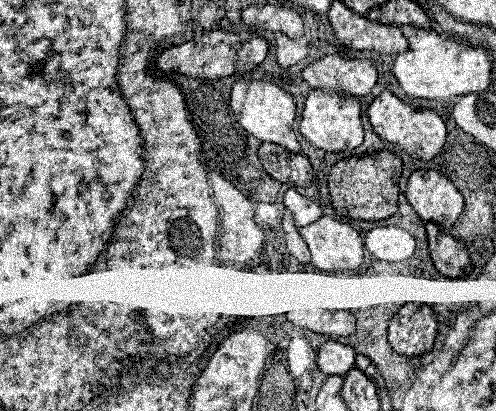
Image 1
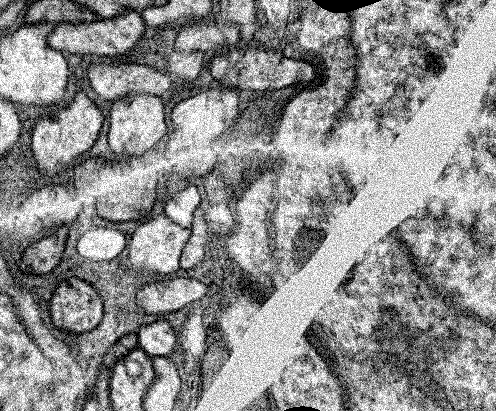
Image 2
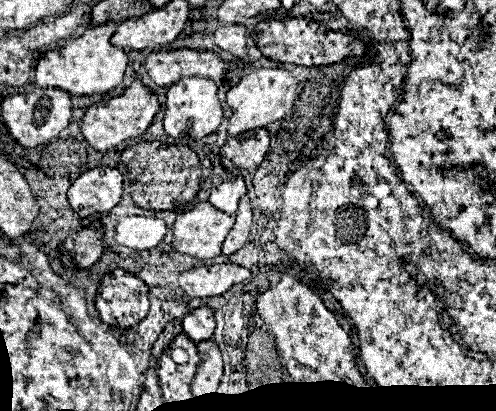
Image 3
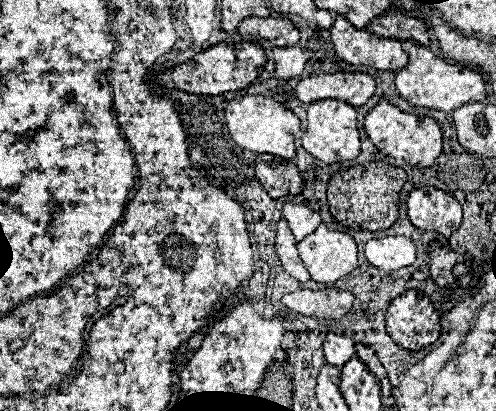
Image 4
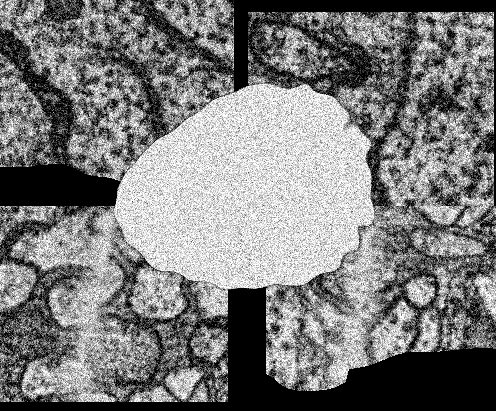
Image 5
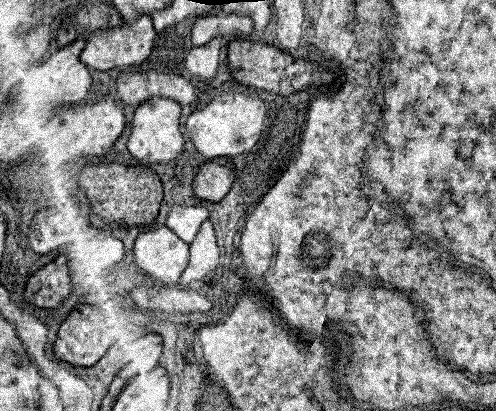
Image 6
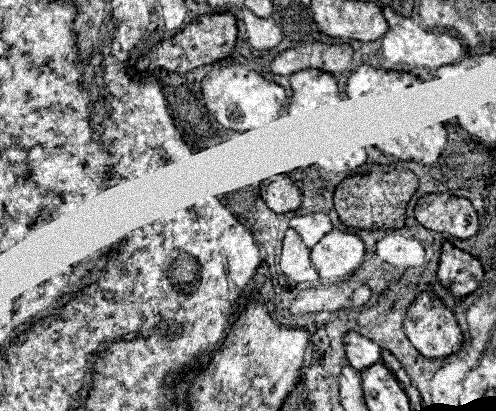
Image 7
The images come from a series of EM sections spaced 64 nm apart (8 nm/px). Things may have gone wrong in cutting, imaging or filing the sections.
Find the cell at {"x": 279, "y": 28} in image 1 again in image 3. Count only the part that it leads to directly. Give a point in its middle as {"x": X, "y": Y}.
{"x": 237, "y": 10}

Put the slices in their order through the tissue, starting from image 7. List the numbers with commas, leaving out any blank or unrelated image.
7, 6, 5, 4, 3, 2, 1

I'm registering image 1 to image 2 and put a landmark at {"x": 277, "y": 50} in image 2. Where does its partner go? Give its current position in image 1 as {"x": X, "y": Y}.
{"x": 200, "y": 30}

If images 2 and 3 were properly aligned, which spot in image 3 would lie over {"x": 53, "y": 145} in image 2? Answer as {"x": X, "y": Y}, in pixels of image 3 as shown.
{"x": 102, "y": 131}

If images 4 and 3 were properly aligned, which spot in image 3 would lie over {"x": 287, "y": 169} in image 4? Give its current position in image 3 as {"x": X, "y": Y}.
{"x": 239, "y": 142}

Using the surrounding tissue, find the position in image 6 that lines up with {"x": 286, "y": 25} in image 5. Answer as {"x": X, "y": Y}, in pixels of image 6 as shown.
{"x": 259, "y": 44}

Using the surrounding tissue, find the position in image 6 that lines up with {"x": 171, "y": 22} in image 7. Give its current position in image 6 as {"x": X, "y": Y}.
{"x": 293, "y": 41}

